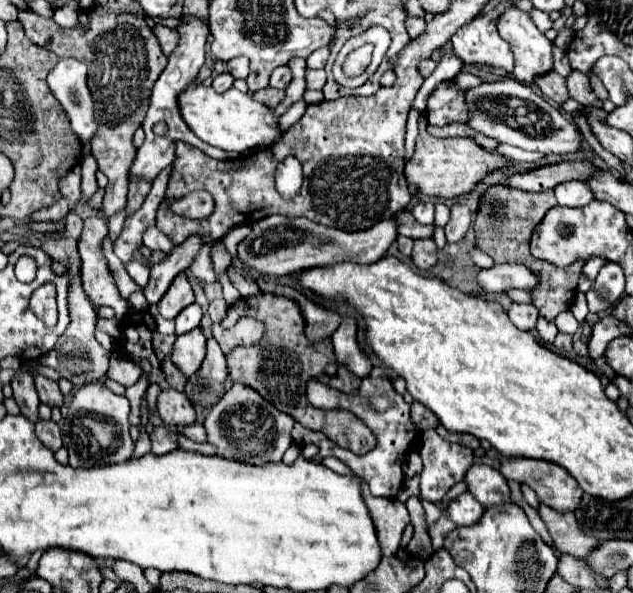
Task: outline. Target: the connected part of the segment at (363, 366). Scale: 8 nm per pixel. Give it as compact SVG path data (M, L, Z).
M345 319L339 329L333 333L333 353L339 365L347 367L351 373L355 373L359 379L367 377L371 373L371 361L369 357L359 349L355 339L357 325L353 319Z

